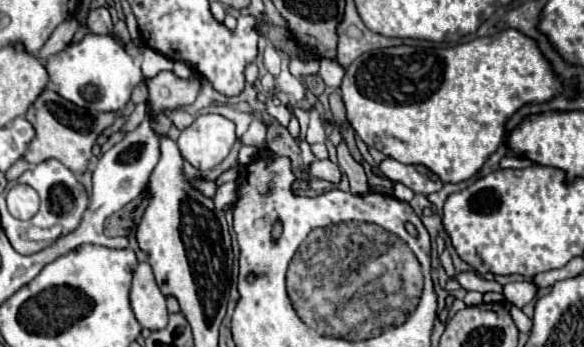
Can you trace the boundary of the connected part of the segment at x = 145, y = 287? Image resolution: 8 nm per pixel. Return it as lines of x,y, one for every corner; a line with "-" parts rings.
140,263
134,273
130,301
132,301
134,315
142,327
150,331
160,331
166,327
168,323
166,297
160,293
148,263

